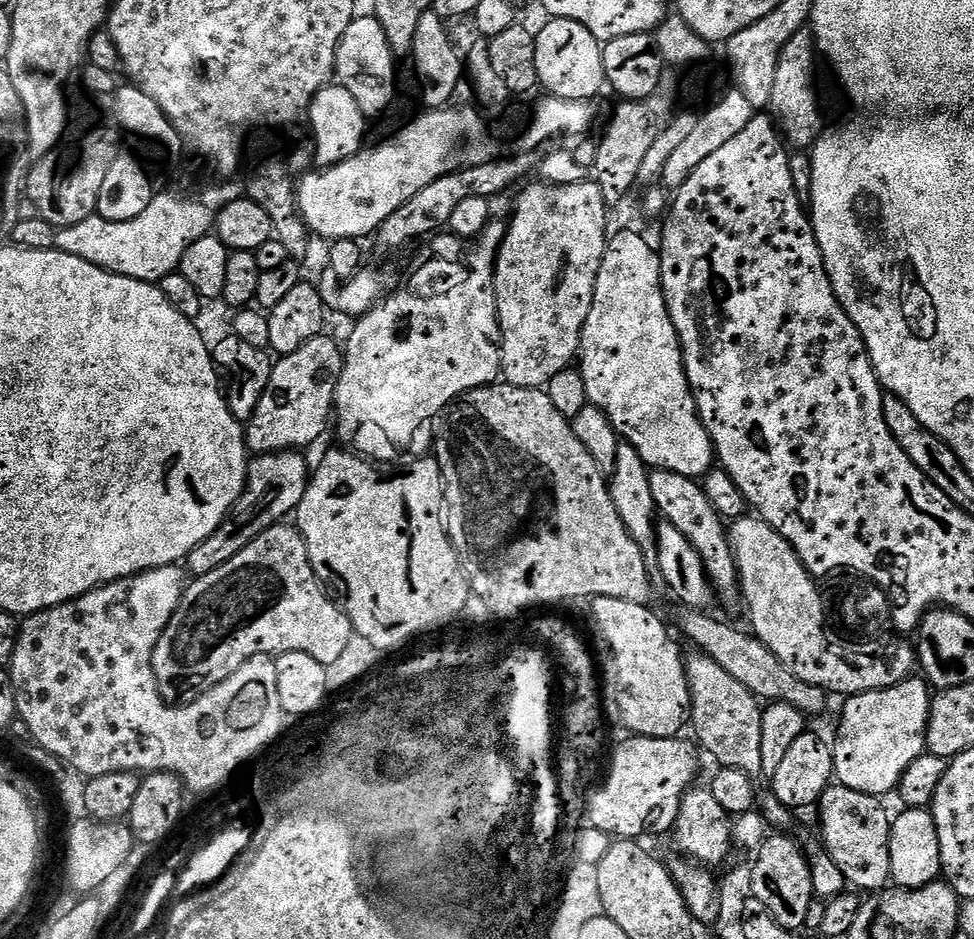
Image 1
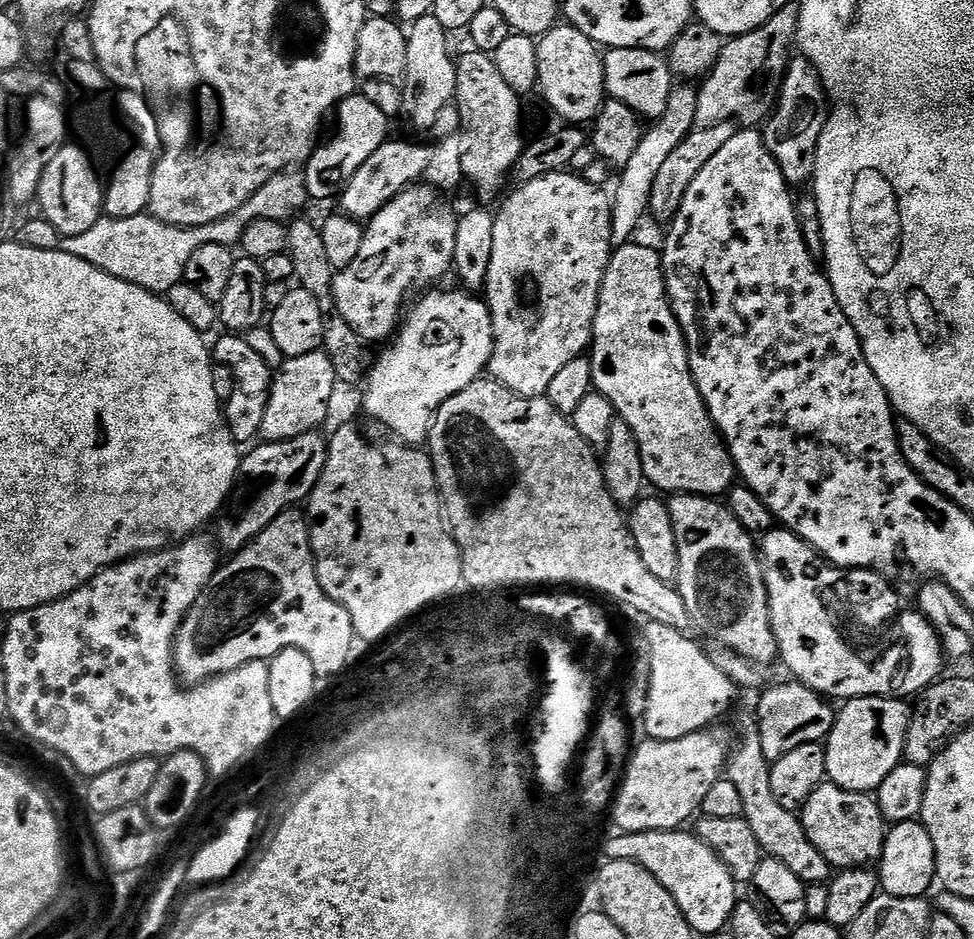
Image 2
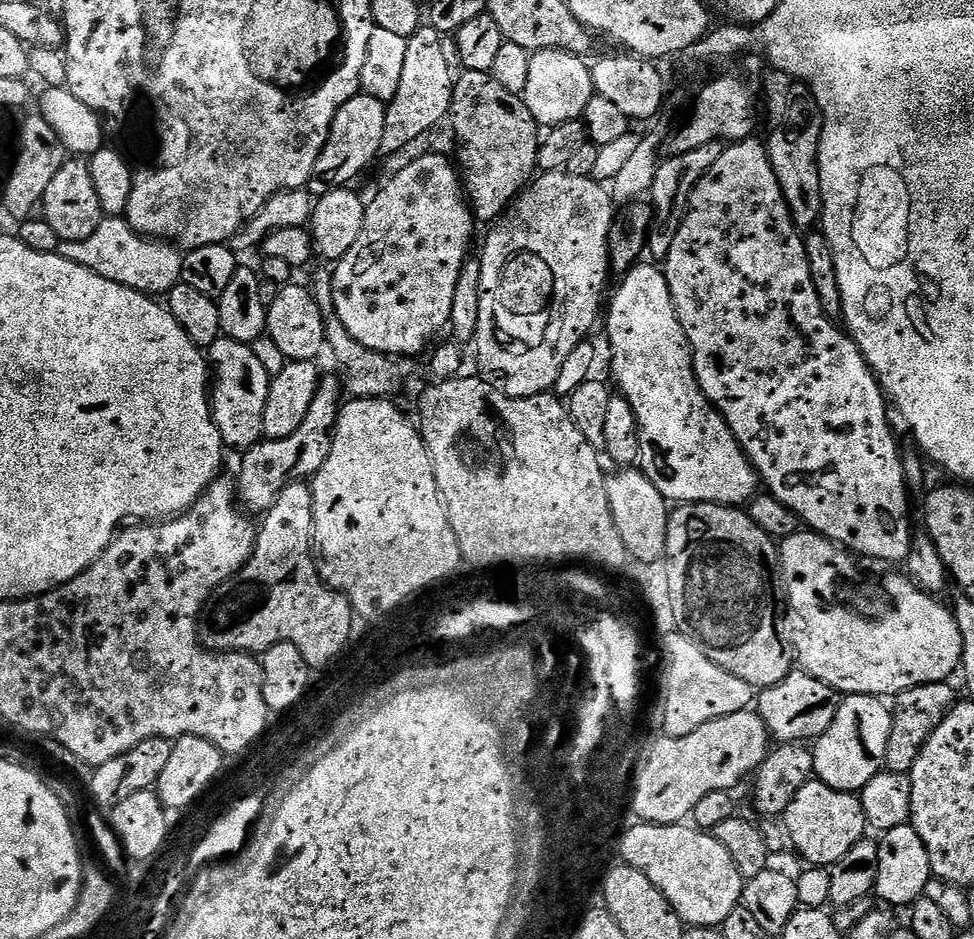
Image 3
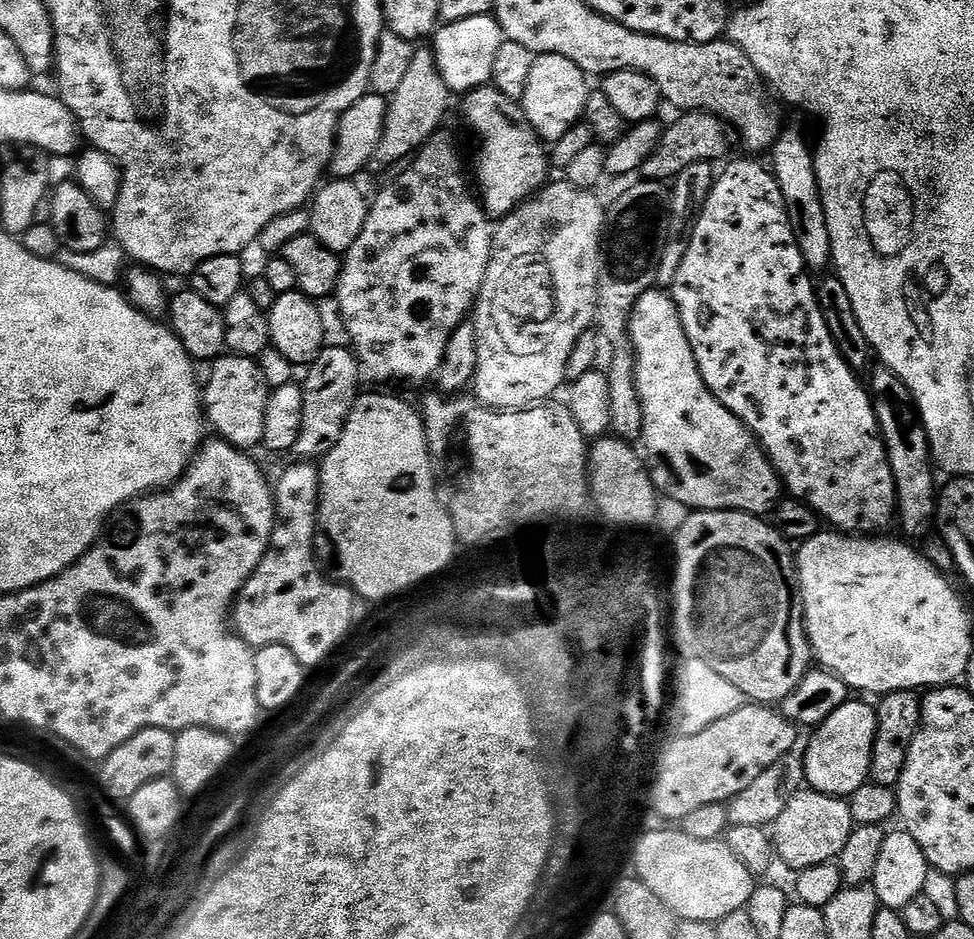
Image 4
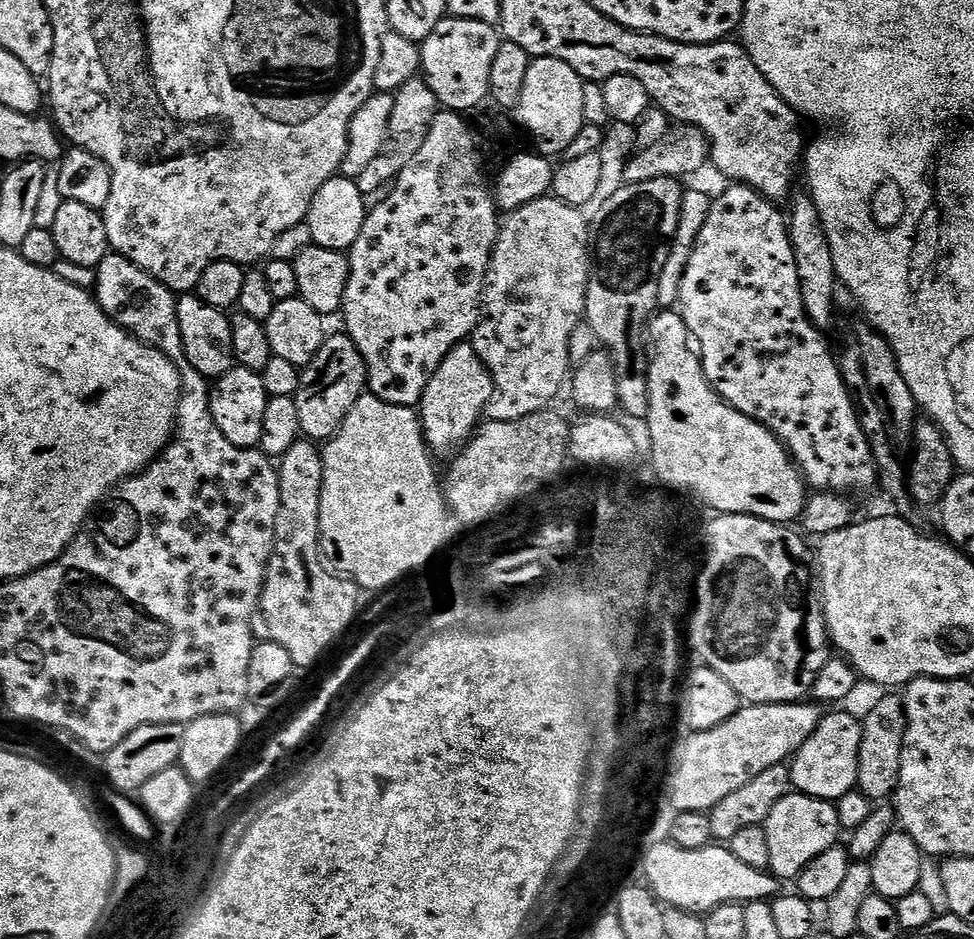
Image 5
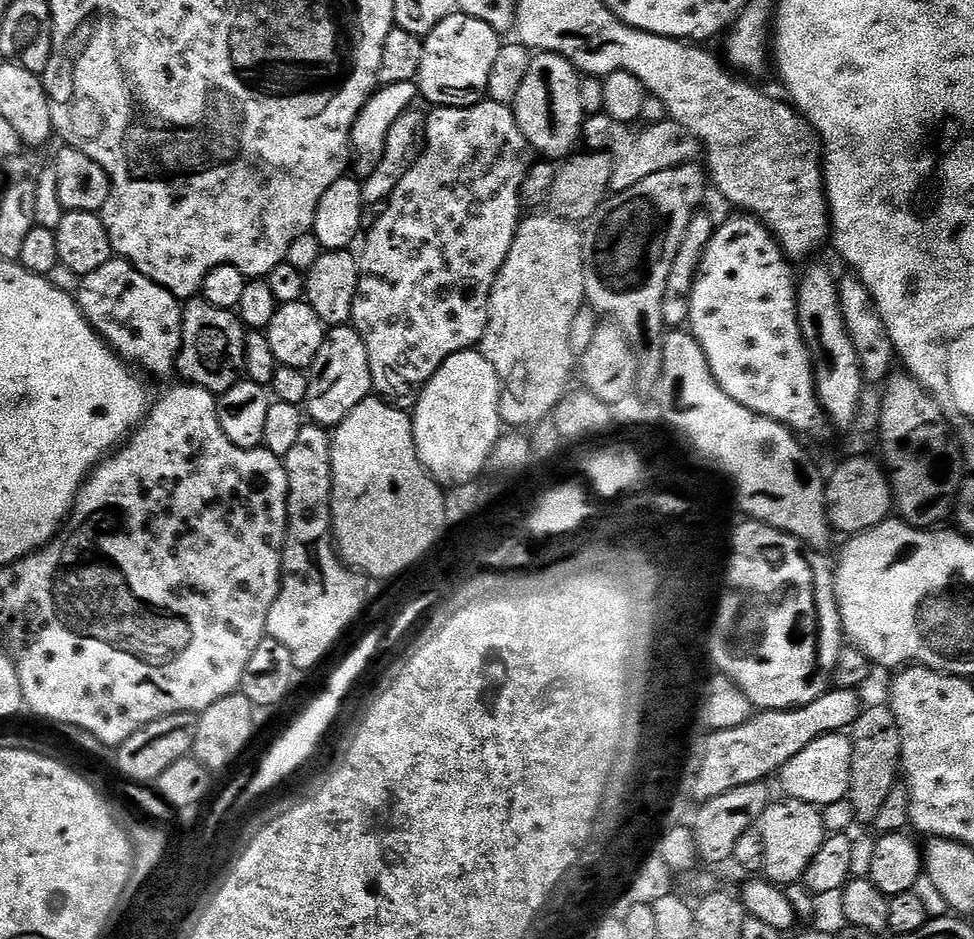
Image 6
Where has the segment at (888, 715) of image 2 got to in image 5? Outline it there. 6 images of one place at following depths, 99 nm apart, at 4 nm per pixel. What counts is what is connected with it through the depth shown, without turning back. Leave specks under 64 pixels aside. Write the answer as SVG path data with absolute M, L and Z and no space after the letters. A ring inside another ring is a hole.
M840 710L829 711L832 713L829 716L827 713L821 719L818 730L814 730L814 734L810 734L808 741L796 751L795 756L790 761L792 788L795 791L833 802L841 800L846 793L856 788L856 779L858 778L858 746L862 744L861 721L857 717L855 720L848 712L836 711Z

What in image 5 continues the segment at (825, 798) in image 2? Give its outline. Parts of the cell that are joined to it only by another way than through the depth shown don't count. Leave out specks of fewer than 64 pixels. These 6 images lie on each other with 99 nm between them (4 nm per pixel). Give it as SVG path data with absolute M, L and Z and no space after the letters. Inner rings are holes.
M795 790L789 791L776 803L762 827L766 830L766 842L770 849L768 868L771 875L781 882L795 881L800 871L810 866L818 854L837 847L839 840L836 839L842 836L838 810L833 801L807 796Z

